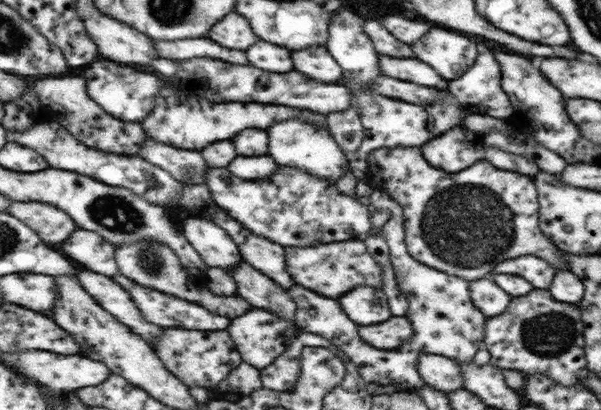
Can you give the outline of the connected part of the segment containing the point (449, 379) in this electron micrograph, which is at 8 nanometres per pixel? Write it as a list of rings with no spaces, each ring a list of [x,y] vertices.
[[[421,354],[417,369],[425,384],[443,392],[463,388],[463,373],[457,362],[441,354]]]

